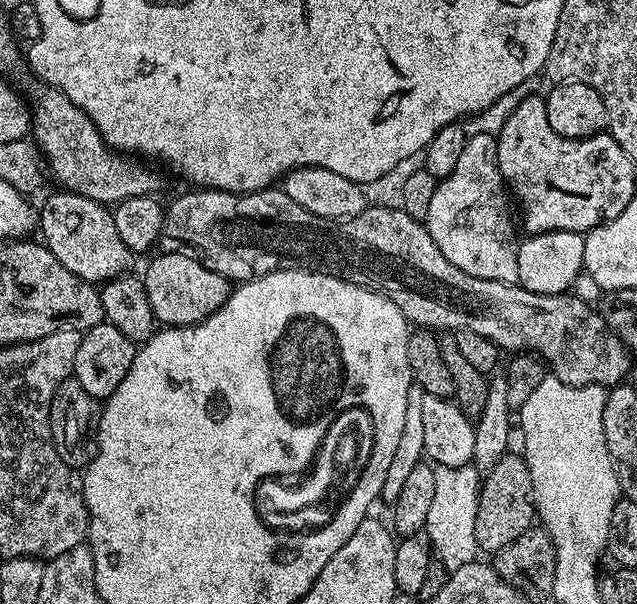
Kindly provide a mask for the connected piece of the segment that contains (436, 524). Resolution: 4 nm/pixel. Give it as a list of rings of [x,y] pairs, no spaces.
[[[475,465],[462,467],[435,467],[434,500],[426,516],[425,532],[431,542],[433,555],[447,571],[469,564],[477,559],[479,548],[474,538],[474,518],[477,516],[477,498],[482,483]]]

